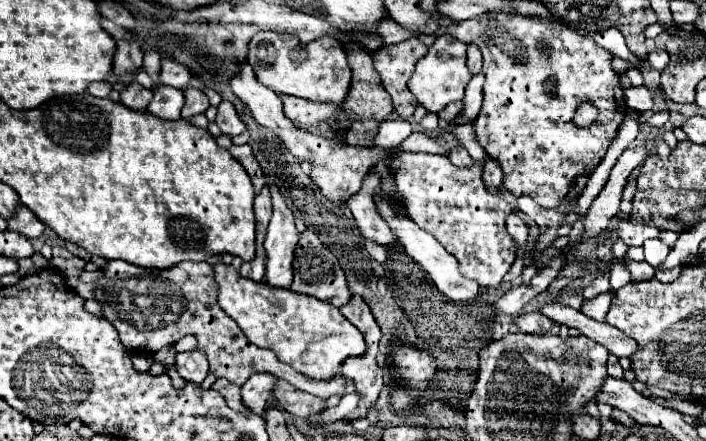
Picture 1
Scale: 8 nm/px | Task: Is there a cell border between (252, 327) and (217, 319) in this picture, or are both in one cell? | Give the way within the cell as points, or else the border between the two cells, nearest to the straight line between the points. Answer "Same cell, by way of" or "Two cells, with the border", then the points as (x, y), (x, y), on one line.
Two cells, with the border (212, 265), (219, 305), (236, 321), (236, 324), (240, 326), (246, 338), (252, 344), (255, 344), (258, 348), (271, 350), (280, 362), (291, 366)

